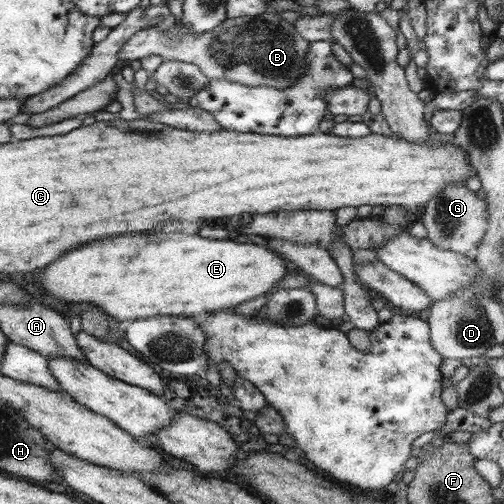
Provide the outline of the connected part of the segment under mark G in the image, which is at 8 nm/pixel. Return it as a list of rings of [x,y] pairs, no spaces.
[[[456,182],[436,192],[436,196],[432,196],[425,207],[421,222],[428,232],[427,238],[434,245],[462,255],[474,253],[488,228],[488,200],[478,198],[476,193],[467,188],[466,183]]]

